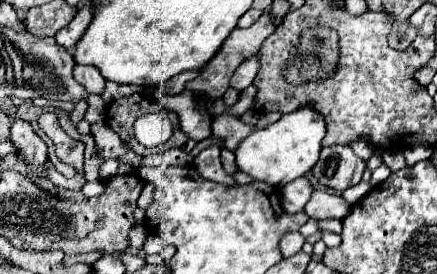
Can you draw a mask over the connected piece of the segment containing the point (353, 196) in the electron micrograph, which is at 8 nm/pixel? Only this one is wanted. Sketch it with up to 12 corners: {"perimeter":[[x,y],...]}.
{"perimeter":[[357,183],[343,191],[341,197],[355,205],[367,191],[369,183]]}

